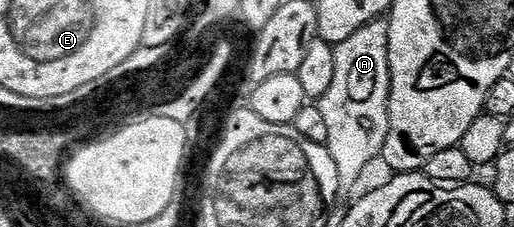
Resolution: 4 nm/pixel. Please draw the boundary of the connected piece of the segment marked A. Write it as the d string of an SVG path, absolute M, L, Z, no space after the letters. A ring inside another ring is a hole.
M378 19L364 25L351 39L334 48L335 80L327 95L319 99L327 123L327 148L335 159L342 190L348 191L365 173L365 168L380 158L389 130L389 26Z

